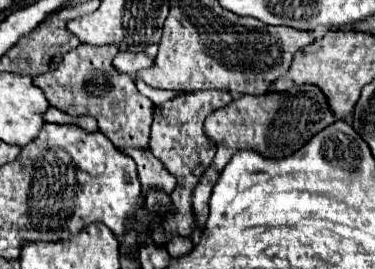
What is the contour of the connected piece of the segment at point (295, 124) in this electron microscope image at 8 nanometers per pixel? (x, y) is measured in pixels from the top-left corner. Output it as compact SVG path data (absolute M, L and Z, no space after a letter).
M293 86L289 92L283 94L263 94L263 96L241 96L231 106L213 112L205 120L205 136L215 144L217 152L209 166L209 170L199 180L199 186L193 192L193 214L197 220L197 228L203 232L205 220L207 220L207 206L211 190L223 172L223 168L229 164L231 156L239 150L255 150L265 158L287 158L295 154L301 146L305 146L317 132L327 128L335 122L335 116L331 114L327 106L327 98L323 98L323 92L317 86Z

